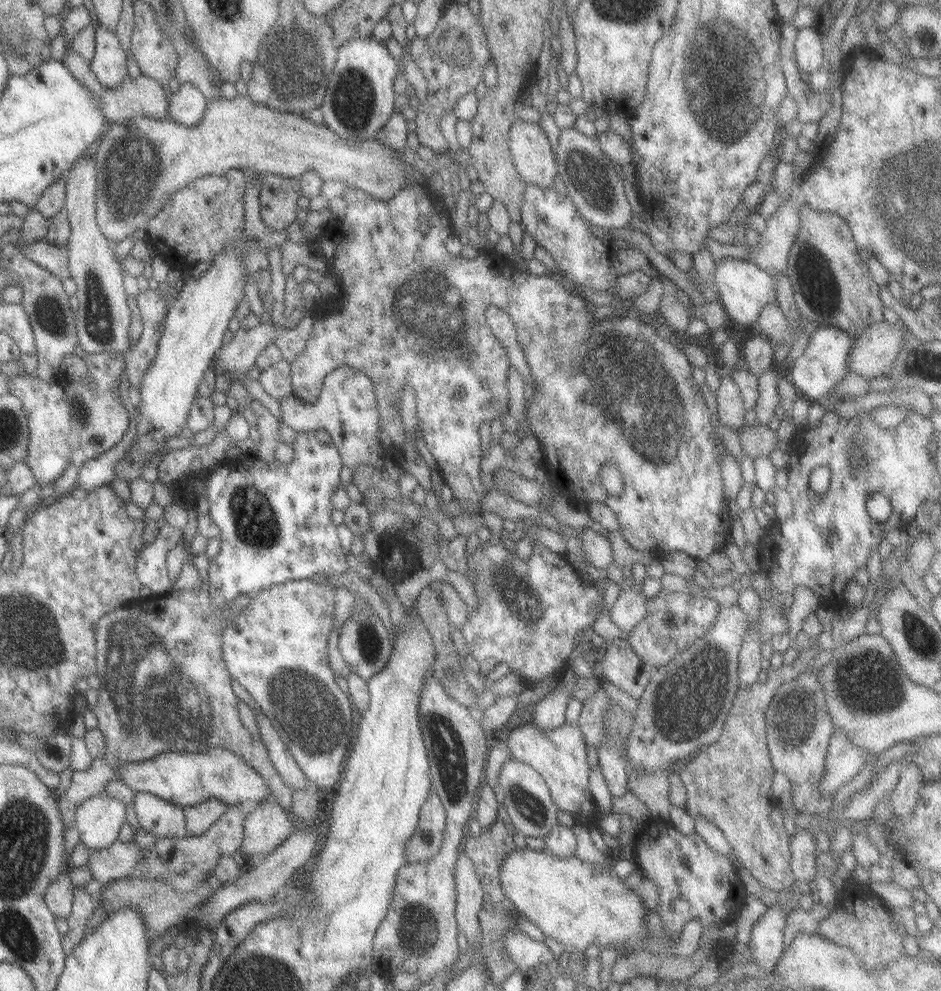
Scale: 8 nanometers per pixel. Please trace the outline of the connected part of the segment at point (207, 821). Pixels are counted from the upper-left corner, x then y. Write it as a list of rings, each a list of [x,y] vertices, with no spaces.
[[[208,798],[193,806],[182,807],[184,814],[184,827],[189,835],[199,836],[227,810],[222,802]]]

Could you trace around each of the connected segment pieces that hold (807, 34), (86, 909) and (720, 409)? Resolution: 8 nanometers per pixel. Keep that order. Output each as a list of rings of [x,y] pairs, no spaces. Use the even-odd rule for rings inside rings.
[[[814,27],[798,28],[794,38],[794,60],[802,77],[822,70],[822,39]]]
[[[80,887],[71,889],[71,909],[65,918],[67,932],[60,936],[62,952],[67,956],[85,936],[85,924],[93,914],[96,902]]]
[[[730,375],[720,377],[719,387],[715,392],[715,402],[717,402],[718,424],[727,426],[737,432],[745,426],[743,404],[734,382]]]

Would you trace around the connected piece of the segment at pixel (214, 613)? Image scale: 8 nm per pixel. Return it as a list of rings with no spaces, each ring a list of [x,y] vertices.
[[[199,553],[198,555],[193,555],[192,557],[193,566],[198,570],[200,581],[202,582],[198,588],[192,588],[191,590],[178,590],[178,592],[169,592],[164,594],[159,594],[158,596],[150,596],[132,601],[129,604],[123,606],[123,608],[115,608],[113,612],[105,614],[103,618],[99,618],[95,622],[95,658],[97,658],[96,664],[96,677],[99,679],[99,690],[97,690],[97,700],[93,707],[90,707],[93,714],[97,718],[96,729],[102,734],[104,740],[104,754],[100,758],[92,759],[91,766],[87,770],[82,770],[81,772],[72,771],[70,778],[70,785],[65,789],[65,792],[56,799],[58,804],[58,811],[60,816],[61,826],[62,826],[62,837],[63,837],[63,852],[65,856],[69,856],[70,852],[75,848],[75,845],[79,843],[77,829],[73,826],[74,821],[74,810],[76,806],[102,792],[102,788],[107,781],[117,781],[116,778],[116,768],[120,766],[121,763],[134,763],[143,762],[148,758],[157,756],[161,753],[201,753],[206,751],[210,747],[221,747],[225,750],[231,751],[233,754],[239,755],[247,764],[266,782],[268,786],[268,791],[272,796],[273,800],[279,803],[283,808],[288,809],[291,804],[292,791],[284,785],[281,777],[277,772],[275,772],[274,766],[268,759],[268,754],[264,744],[260,741],[260,737],[257,733],[249,733],[239,722],[239,717],[237,716],[237,700],[238,698],[233,694],[231,689],[231,681],[226,668],[224,667],[224,662],[222,661],[221,648],[221,637],[225,625],[249,602],[250,596],[247,594],[240,594],[237,598],[232,601],[232,606],[226,608],[212,608],[209,598],[209,593],[207,592],[207,567],[209,561],[205,553]]]

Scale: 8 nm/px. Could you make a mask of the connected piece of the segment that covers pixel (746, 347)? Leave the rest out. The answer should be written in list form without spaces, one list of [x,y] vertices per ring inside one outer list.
[[[755,335],[748,340],[742,340],[740,349],[743,352],[743,362],[748,368],[746,371],[756,379],[772,366],[774,345],[767,338]]]

